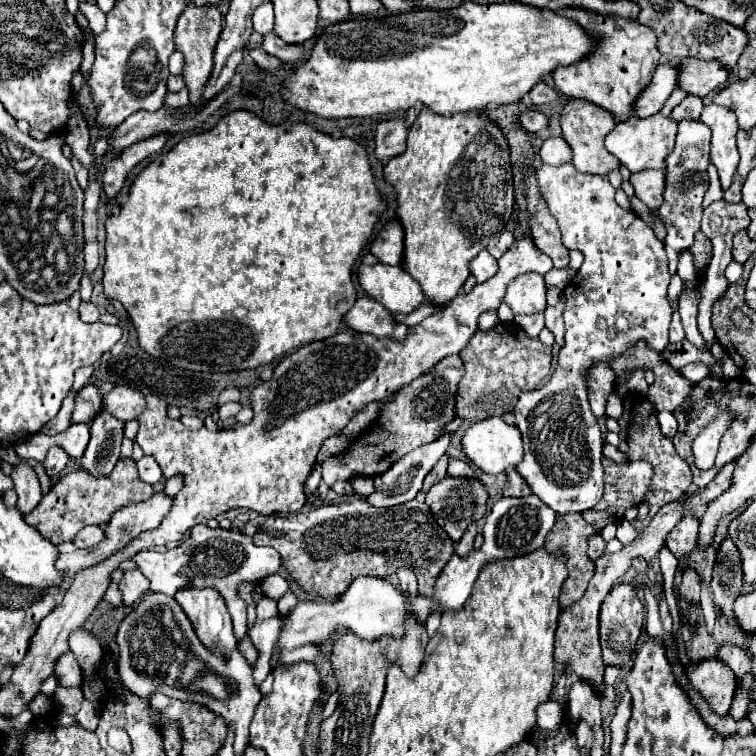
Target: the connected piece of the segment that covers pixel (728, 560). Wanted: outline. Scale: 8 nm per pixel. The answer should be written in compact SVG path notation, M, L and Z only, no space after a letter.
M727 536L721 546L717 548L717 560L713 566L713 580L711 580L711 592L715 598L715 604L721 608L721 612L735 622L733 604L743 588L743 564L739 550L735 548L733 540Z

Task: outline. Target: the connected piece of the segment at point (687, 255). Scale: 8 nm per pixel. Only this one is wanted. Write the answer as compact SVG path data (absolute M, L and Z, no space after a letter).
M681 250L677 272L685 284L691 284L691 280L695 280L695 262L693 262L693 254L689 250Z

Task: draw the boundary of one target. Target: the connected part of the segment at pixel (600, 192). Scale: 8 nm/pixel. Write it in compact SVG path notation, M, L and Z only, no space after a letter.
M541 164L541 168L537 170L537 186L549 212L555 216L561 228L563 244L567 248L581 250L585 262L563 290L567 298L567 308L563 312L565 346L559 350L559 364L545 386L521 392L515 406L515 426L523 434L525 448L523 464L519 464L517 472L527 480L533 494L537 494L547 506L551 506L557 516L565 516L571 512L591 510L603 498L603 436L587 398L589 370L597 362L611 362L619 358L639 340L645 340L647 346L657 352L661 352L669 344L671 306L667 302L667 286L671 274L667 268L667 254L663 242L637 214L623 210L615 202L615 188L611 186L607 176L581 174L575 170L573 164Z

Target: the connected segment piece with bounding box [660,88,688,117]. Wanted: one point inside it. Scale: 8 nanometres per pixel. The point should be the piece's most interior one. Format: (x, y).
(678, 95)

